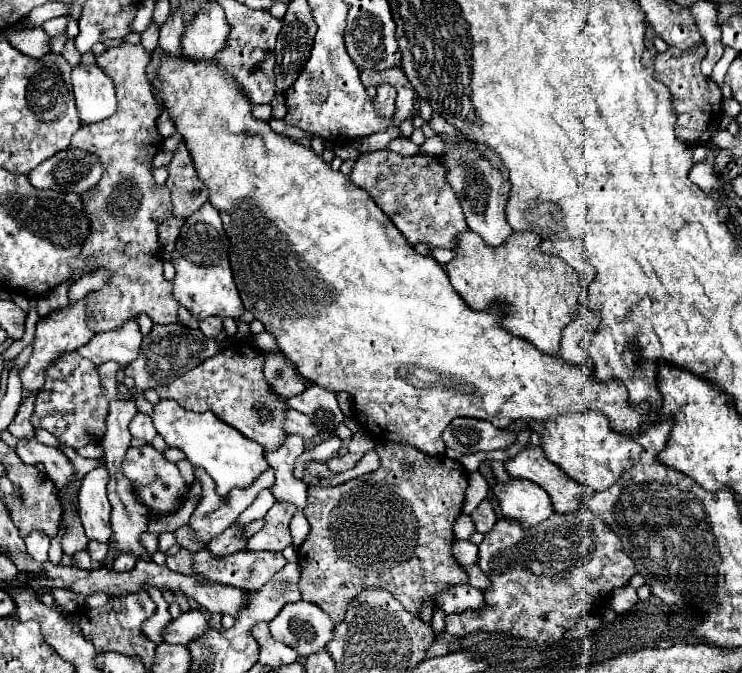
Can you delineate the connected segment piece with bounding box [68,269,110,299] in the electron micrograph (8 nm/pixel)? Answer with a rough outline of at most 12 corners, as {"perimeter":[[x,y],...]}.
{"perimeter":[[108,269],[100,275],[88,273],[74,281],[68,299],[80,299],[82,295],[100,289],[108,281]]}

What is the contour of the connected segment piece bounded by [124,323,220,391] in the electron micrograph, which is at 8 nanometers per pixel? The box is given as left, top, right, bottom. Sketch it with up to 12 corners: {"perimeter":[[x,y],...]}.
{"perimeter":[[180,323],[152,325],[124,373],[138,389],[186,375],[220,351]]}

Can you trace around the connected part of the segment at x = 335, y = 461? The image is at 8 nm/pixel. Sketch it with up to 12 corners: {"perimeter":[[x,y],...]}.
{"perimeter":[[362,453],[332,457],[326,465],[334,473],[352,469]]}

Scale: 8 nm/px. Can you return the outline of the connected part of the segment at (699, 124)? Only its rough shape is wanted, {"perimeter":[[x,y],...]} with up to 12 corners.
{"perimeter":[[706,45],[668,47],[654,75],[672,93],[676,135],[712,139],[720,87],[700,73]]}

